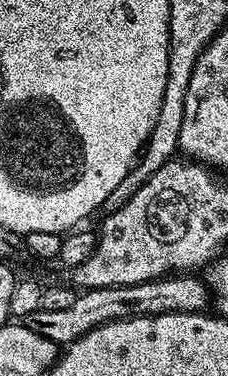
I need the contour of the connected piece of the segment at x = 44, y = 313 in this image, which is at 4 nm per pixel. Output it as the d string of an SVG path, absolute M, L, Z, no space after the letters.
M172 275L164 279L143 282L139 286L104 287L80 292L70 308L36 310L23 320L25 327L52 343L68 345L91 329L115 320L132 319L135 316L162 315L167 312L204 312L211 303L208 284L195 275Z

